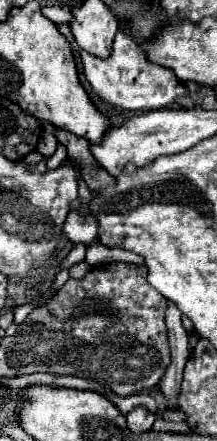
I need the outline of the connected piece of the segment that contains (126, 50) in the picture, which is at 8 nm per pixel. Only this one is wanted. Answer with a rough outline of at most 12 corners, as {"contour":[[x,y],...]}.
{"contour":[[122,30],[110,58],[80,54],[94,92],[122,110],[188,94]]}

